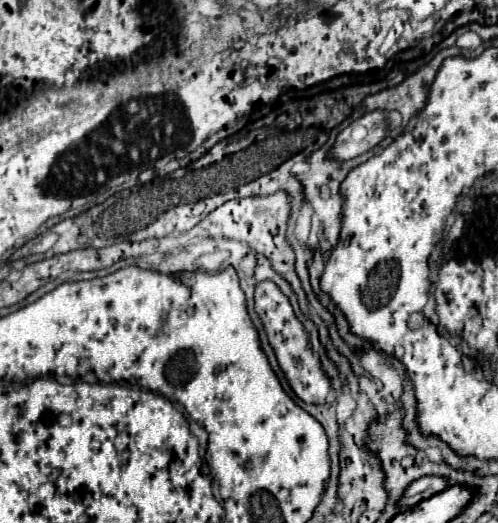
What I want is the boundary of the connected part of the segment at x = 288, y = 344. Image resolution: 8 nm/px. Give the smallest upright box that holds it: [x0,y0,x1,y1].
[254,281,330,403]

